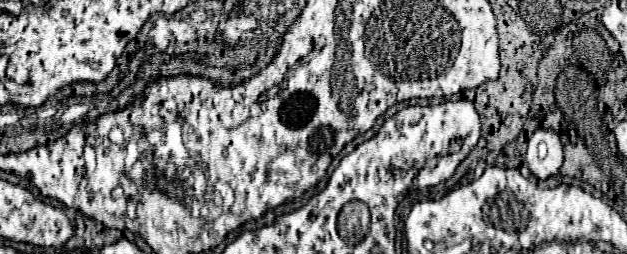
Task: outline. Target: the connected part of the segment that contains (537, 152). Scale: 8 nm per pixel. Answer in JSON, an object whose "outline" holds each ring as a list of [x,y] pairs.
{"outline":[[[537,129],[529,139],[527,165],[537,179],[549,179],[563,165],[563,145],[555,131]]]}

